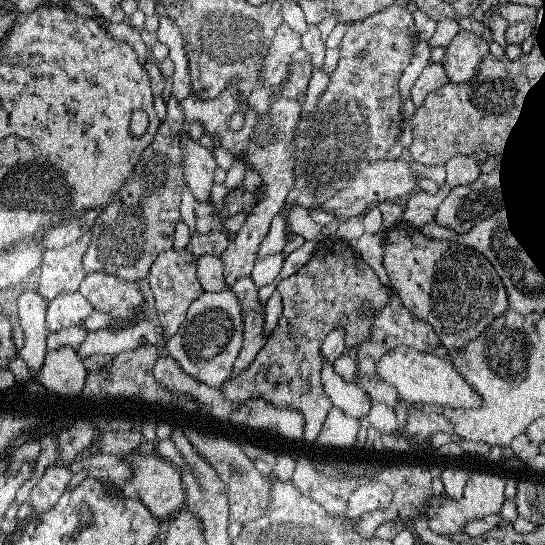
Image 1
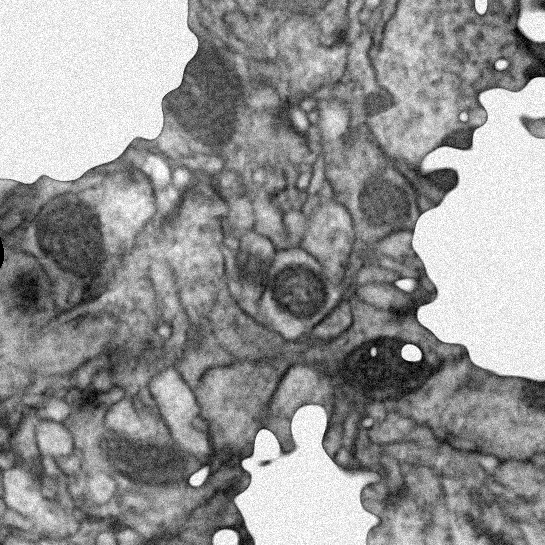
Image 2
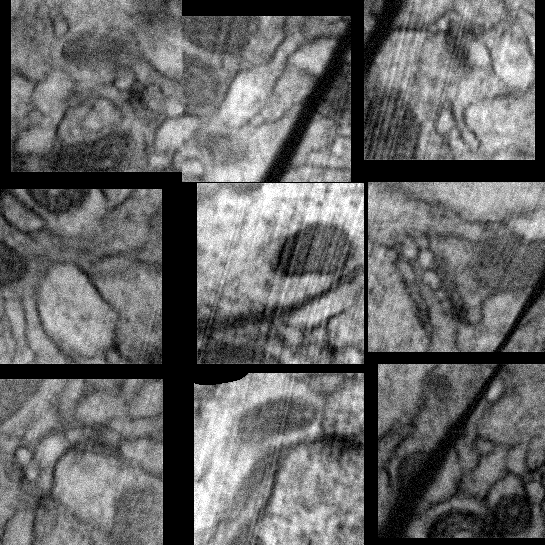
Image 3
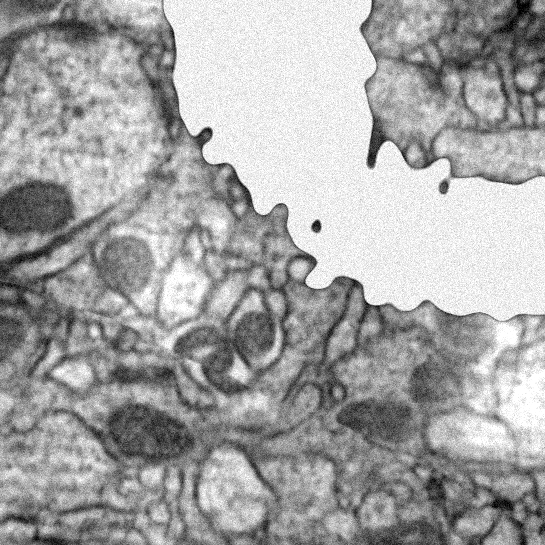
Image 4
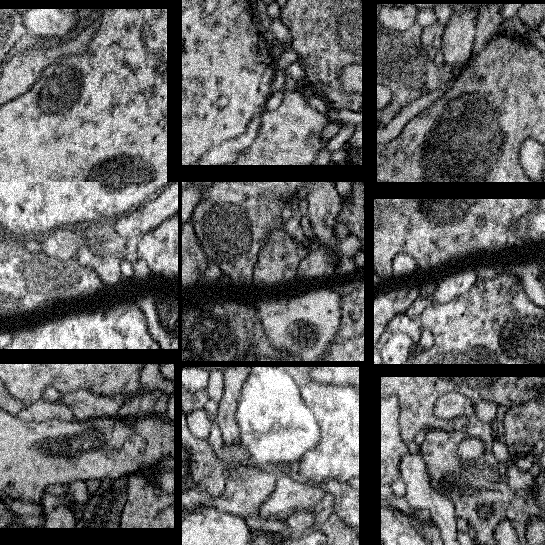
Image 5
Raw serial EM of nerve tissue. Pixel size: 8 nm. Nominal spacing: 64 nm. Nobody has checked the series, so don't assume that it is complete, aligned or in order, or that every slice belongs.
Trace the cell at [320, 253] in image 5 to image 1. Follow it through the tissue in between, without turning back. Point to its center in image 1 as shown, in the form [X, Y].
[271, 150]

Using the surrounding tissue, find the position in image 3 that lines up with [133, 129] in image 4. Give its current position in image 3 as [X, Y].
[390, 331]

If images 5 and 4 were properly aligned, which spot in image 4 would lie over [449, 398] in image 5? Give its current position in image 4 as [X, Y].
[385, 463]

